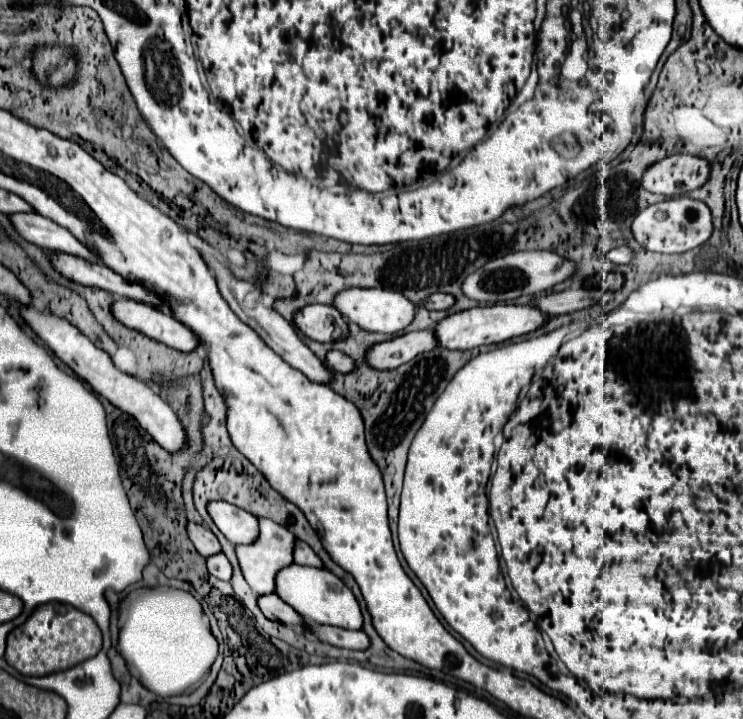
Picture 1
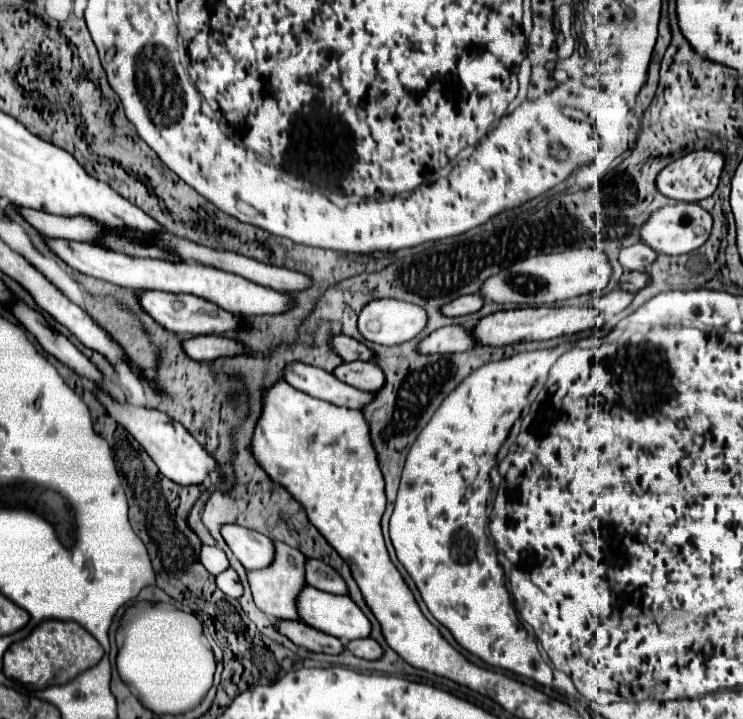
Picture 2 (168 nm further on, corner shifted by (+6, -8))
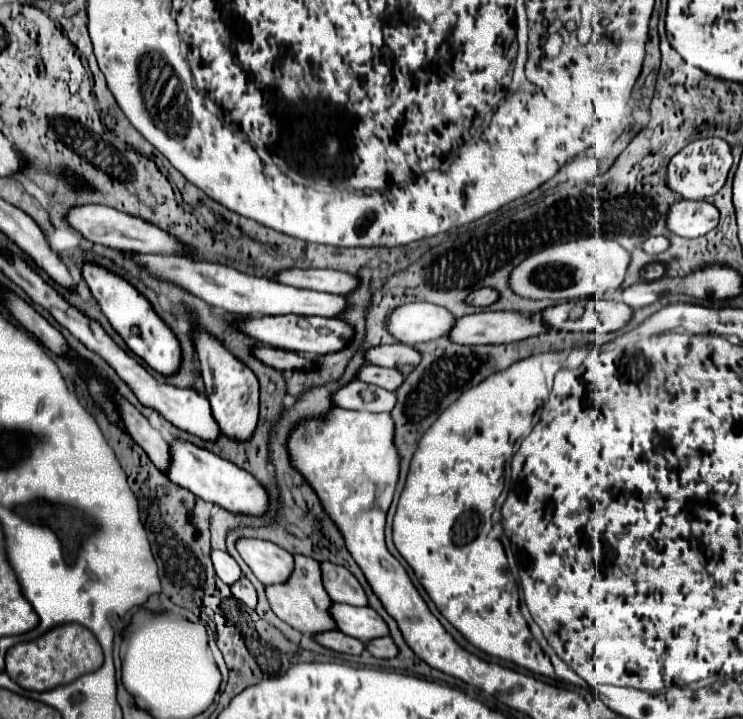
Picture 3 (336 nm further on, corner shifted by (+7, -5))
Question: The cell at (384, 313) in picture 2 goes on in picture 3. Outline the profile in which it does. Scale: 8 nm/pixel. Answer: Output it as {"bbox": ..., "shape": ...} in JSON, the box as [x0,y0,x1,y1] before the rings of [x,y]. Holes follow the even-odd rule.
{"bbox":[387,303,453,345],"shape":[[[433,303],[399,305],[387,319],[387,331],[405,345],[417,345],[437,337],[445,337],[453,327],[453,315]]]}

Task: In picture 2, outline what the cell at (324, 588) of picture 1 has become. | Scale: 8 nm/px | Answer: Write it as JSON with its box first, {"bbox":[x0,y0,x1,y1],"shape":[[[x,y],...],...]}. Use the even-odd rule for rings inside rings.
{"bbox":[298,586,372,644],"shape":[[[306,586],[302,590],[302,594],[298,596],[298,612],[302,614],[300,618],[320,630],[320,632],[326,632],[330,636],[336,636],[340,638],[344,644],[348,644],[350,640],[358,640],[358,638],[366,638],[370,636],[370,630],[372,630],[372,624],[370,620],[362,614],[362,610],[352,602],[352,598],[348,596],[332,596],[332,594],[326,594],[322,590],[316,590],[312,586]]]}

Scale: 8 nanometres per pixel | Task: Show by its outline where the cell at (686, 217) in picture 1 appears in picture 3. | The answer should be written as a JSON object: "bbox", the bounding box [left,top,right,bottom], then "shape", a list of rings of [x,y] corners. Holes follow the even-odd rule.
{"bbox":[667,199,719,239],"shape":[[[681,199],[667,213],[667,229],[683,239],[697,239],[717,227],[719,211],[707,201]]]}

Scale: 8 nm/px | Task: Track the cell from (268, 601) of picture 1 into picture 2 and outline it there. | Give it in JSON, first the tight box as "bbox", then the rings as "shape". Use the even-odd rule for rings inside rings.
{"bbox":[278,620,344,654],"shape":[[[284,620],[278,624],[278,630],[286,634],[296,646],[302,646],[310,652],[324,652],[324,654],[342,654],[344,644],[330,634],[318,632],[316,628],[304,624],[304,622],[290,622]]]}

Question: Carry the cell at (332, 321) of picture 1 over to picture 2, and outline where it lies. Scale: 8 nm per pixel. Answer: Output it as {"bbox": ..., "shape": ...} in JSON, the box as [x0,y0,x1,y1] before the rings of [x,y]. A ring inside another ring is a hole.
{"bbox":[332,334,374,362],"shape":[[[340,334],[334,336],[332,348],[336,350],[336,354],[340,354],[344,358],[344,362],[354,362],[354,360],[370,362],[370,360],[374,360],[374,352],[366,344],[356,342],[354,338],[348,338],[348,336],[340,336]]]}

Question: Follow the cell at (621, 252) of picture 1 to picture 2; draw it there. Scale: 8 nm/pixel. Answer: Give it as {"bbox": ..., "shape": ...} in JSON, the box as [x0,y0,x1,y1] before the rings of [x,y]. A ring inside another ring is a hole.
{"bbox":[620,242,658,270],"shape":[[[638,242],[620,252],[620,264],[626,270],[644,270],[648,264],[652,264],[656,260],[656,256],[658,254],[648,244]]]}

